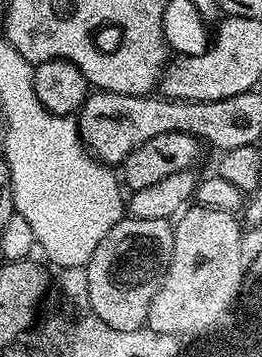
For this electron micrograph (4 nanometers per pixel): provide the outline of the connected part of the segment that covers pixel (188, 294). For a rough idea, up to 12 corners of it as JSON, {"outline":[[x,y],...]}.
{"outline":[[194,203],[146,325],[210,328],[244,289],[244,229]]}

